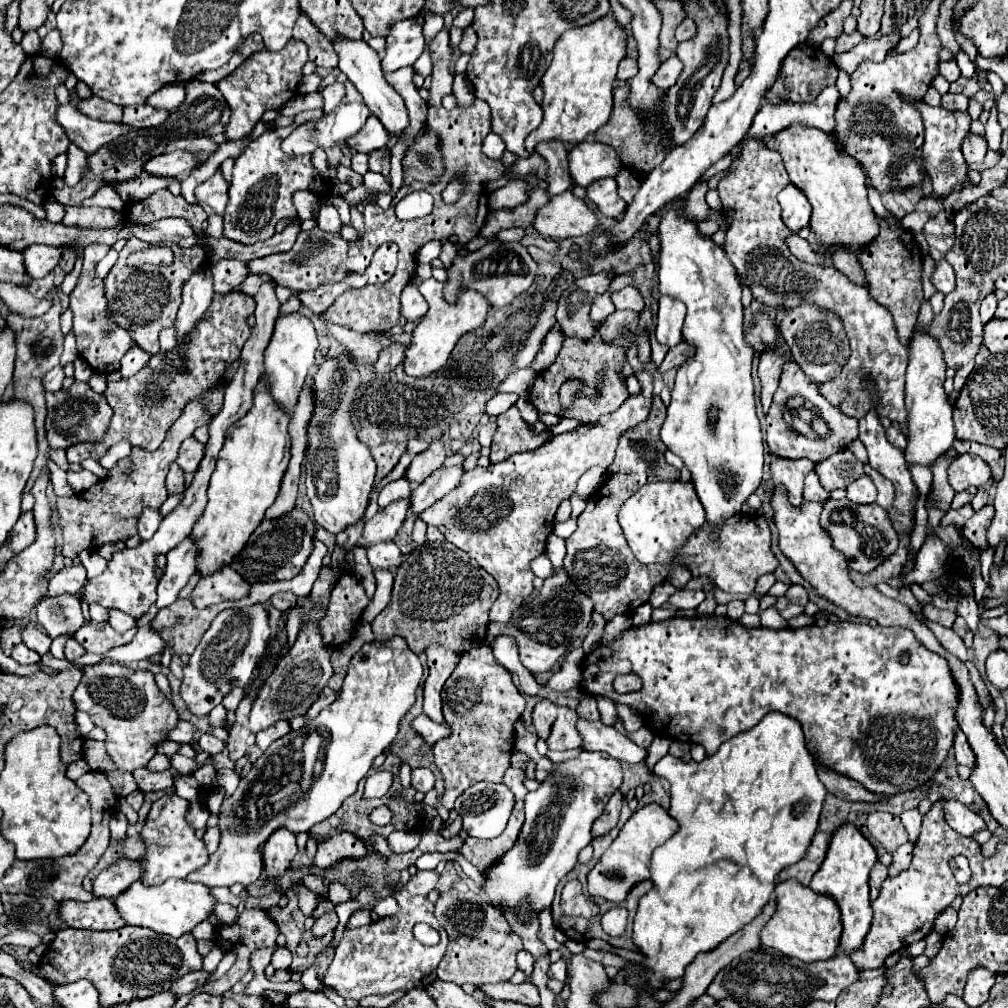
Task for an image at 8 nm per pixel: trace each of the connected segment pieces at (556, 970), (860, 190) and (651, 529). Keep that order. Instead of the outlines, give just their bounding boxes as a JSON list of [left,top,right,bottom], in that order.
[[548,958,566,982],[766,126,880,256],[618,480,706,588]]

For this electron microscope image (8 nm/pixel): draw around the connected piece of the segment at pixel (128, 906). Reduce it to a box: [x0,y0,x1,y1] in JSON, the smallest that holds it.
[114,880,216,938]

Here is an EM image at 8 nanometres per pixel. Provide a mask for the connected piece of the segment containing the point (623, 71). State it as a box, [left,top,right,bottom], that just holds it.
[618,58,638,80]

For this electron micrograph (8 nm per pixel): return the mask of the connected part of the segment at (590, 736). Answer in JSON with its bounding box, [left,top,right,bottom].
[576,718,648,764]

